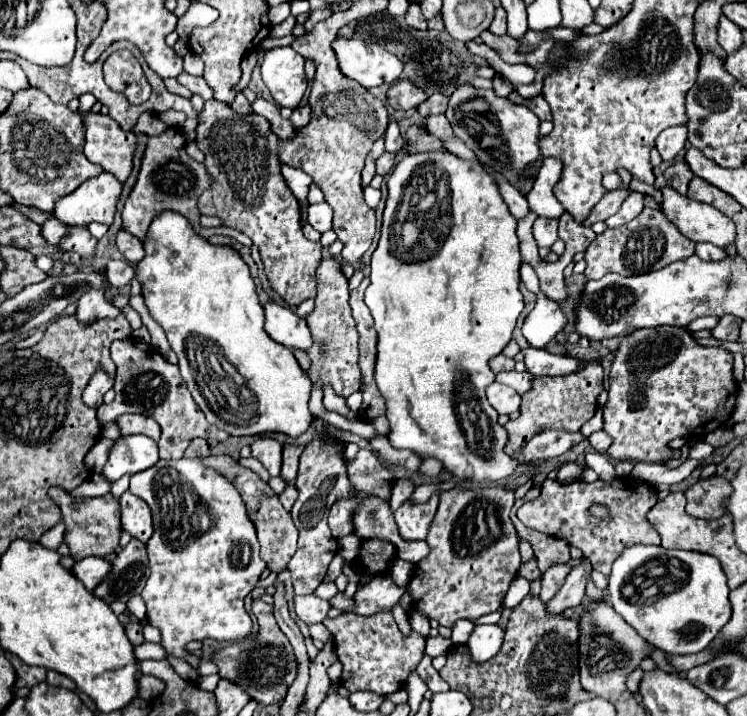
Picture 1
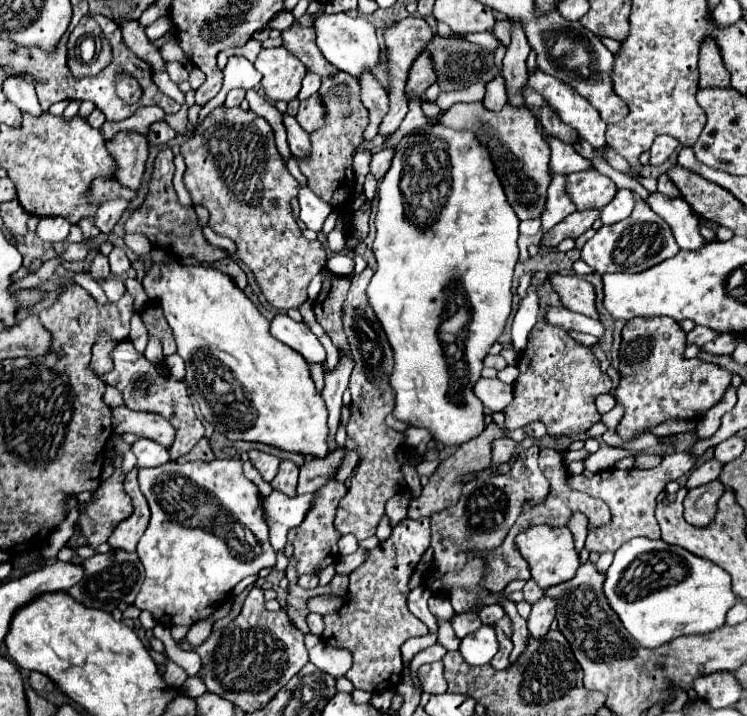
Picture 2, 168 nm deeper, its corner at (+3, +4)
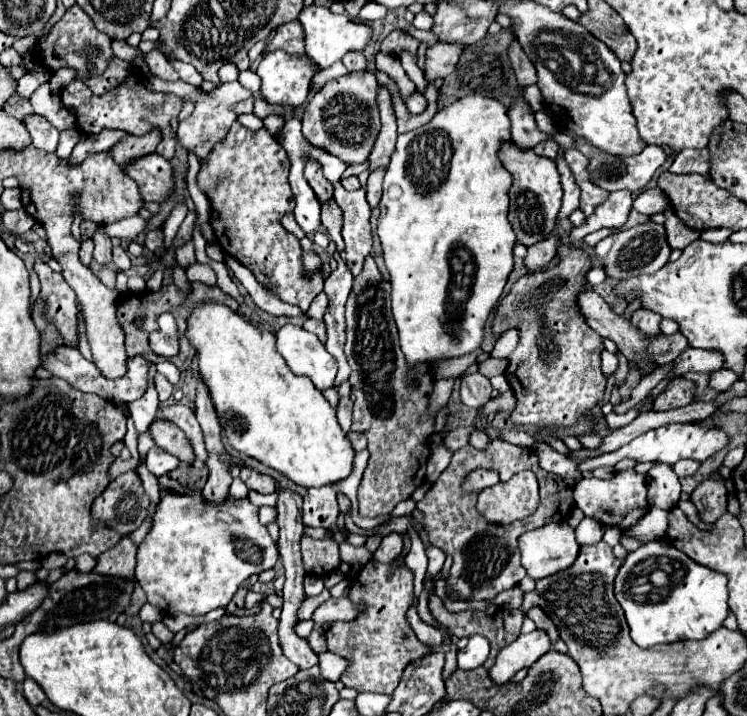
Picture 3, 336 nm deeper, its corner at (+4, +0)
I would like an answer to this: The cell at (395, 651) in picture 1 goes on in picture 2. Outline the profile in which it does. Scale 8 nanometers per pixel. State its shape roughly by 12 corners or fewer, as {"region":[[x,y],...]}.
{"region":[[405,519],[349,575],[349,617],[321,639],[347,647],[347,679],[401,681],[401,645],[429,629],[407,609],[429,519]]}

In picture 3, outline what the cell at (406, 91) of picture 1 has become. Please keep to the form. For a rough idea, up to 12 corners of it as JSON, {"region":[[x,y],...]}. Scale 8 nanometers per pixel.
{"region":[[460,45],[428,47],[424,77],[448,77],[460,59]]}

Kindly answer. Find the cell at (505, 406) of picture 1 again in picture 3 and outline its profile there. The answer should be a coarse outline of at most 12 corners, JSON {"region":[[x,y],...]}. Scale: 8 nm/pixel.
{"region":[[482,373],[462,375],[460,399],[482,407],[492,399],[490,379]]}

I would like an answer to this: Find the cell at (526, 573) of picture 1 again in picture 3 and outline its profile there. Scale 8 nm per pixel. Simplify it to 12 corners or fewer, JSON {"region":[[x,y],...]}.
{"region":[[530,607],[526,615],[538,629],[548,631],[552,643],[558,639],[558,629],[552,619],[540,609]]}

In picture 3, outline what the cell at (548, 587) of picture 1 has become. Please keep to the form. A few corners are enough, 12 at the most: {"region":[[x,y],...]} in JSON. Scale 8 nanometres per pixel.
{"region":[[568,523],[518,539],[534,581],[568,569],[580,545]]}

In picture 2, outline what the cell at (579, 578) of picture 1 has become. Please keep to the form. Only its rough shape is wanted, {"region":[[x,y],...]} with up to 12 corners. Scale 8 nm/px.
{"region":[[543,597],[531,609],[529,637],[545,637],[555,619],[553,599]]}

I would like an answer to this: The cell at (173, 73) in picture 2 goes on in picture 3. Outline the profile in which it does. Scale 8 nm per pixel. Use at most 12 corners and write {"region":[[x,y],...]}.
{"region":[[160,51],[146,53],[148,71],[164,81],[176,81],[178,73]]}

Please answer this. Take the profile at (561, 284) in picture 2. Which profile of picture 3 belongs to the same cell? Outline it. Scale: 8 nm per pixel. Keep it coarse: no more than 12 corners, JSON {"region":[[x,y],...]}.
{"region":[[580,291],[588,327],[640,367],[670,363],[688,349],[682,333],[644,339],[596,291]]}

